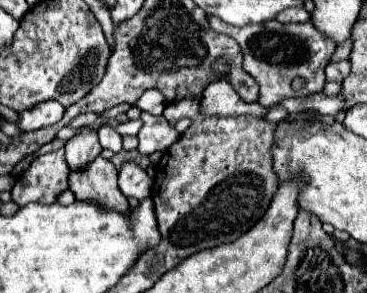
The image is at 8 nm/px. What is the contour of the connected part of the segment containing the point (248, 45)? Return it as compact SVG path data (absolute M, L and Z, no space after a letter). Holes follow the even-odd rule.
M215 16L209 18L209 24L215 32L231 36L239 42L245 58L247 72L259 82L259 104L271 108L281 98L289 96L311 96L323 92L325 86L325 64L329 62L335 44L325 34L317 32L311 22L305 24L279 24L277 20L269 20L263 24L251 24L243 28L235 28ZM295 76L301 76L307 80L307 84L301 90L291 90L291 80Z

